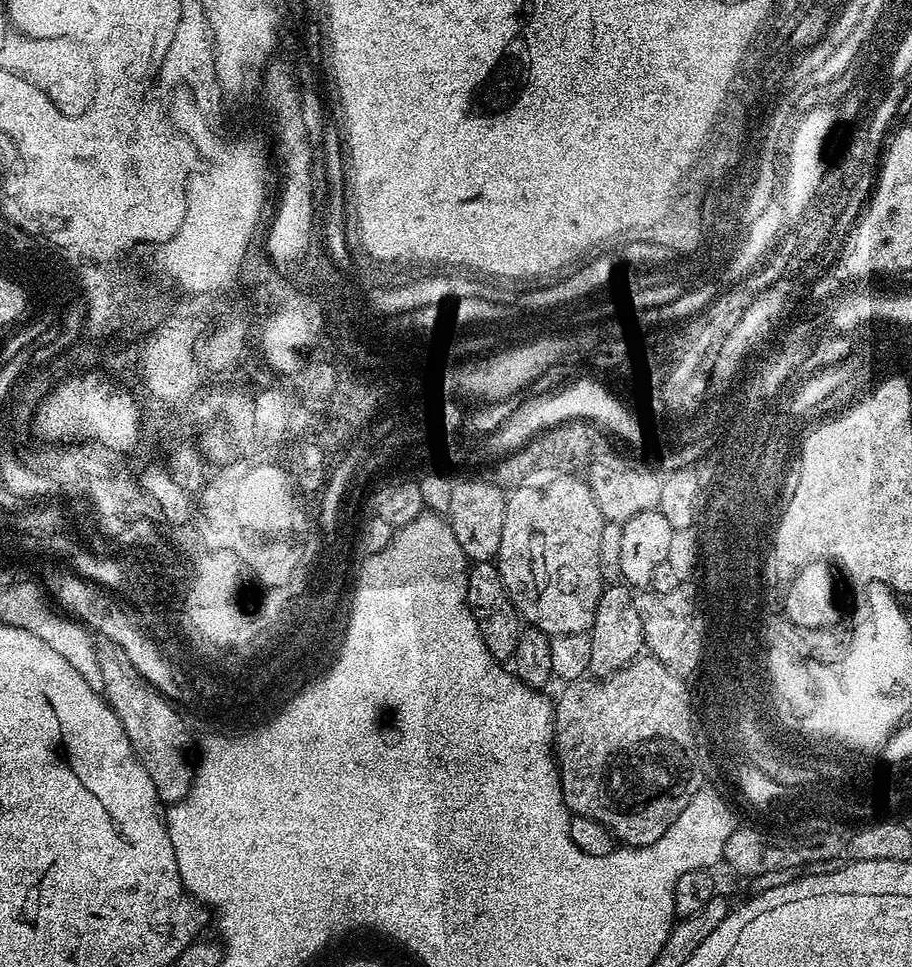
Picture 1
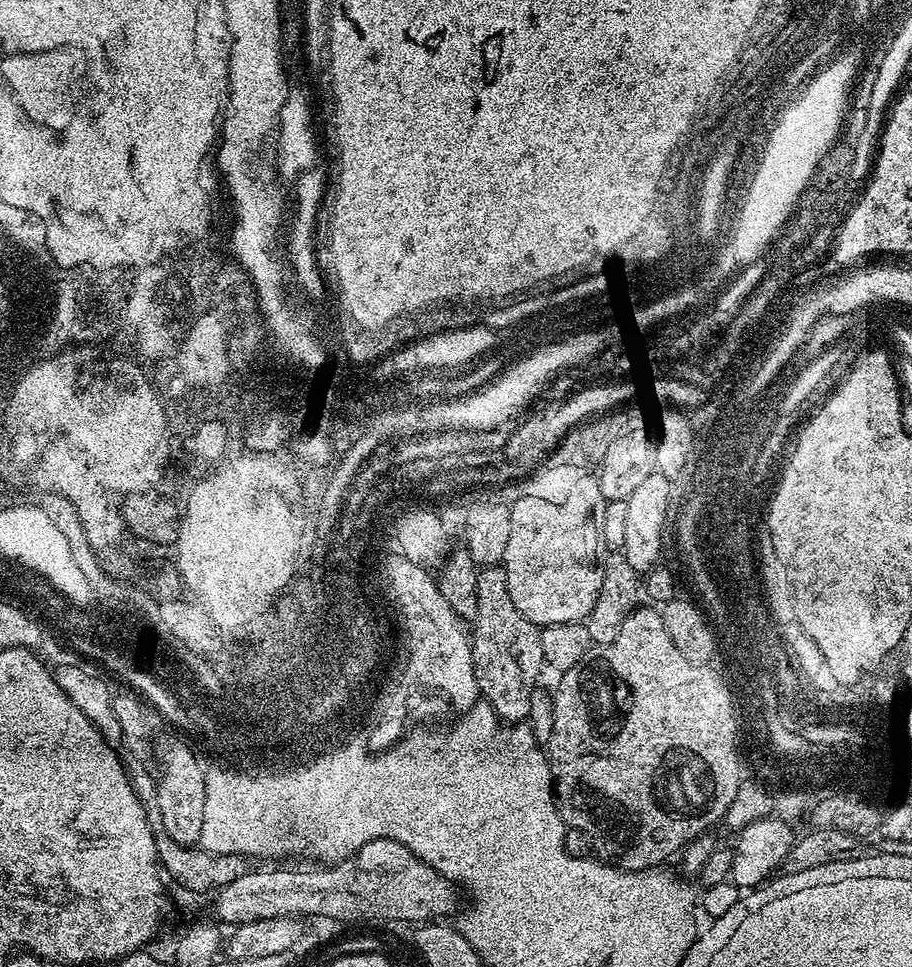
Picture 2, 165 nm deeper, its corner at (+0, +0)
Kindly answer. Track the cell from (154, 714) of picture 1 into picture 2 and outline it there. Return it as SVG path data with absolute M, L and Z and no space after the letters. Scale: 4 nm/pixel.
M168 736L157 741L154 760L160 763L160 774L155 777L159 789L159 813L162 814L166 833L174 841L185 845L195 845L202 834L202 813L205 783L202 780L200 756L192 753L188 744Z

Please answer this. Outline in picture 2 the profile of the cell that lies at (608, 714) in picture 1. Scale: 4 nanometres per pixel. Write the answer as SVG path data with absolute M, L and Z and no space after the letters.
M637 606L631 614L626 618L626 622L622 622L622 630L618 630L618 634L610 643L603 645L599 650L593 651L582 662L578 662L578 666L574 666L570 670L566 670L560 677L560 685L557 686L556 692L551 693L552 705L554 706L554 730L550 734L550 742L546 745L546 755L548 765L552 767L552 787L554 789L554 799L556 808L560 811L561 818L564 819L565 825L574 830L582 830L582 834L586 834L586 838L592 843L593 853L605 864L613 864L616 868L625 868L628 872L645 872L647 868L659 868L672 855L679 853L685 844L689 844L691 840L695 840L697 836L705 835L709 831L711 824L720 824L723 821L727 808L735 800L735 791L738 779L738 763L737 753L734 746L738 742L740 735L732 732L732 704L728 704L728 692L724 692L724 684L720 684L720 680L716 680L716 676L712 676L712 672L704 672L704 668L695 667L694 662L690 662L690 658L686 658L682 654L682 650L678 650L678 646L674 646L674 642L670 642L670 634L666 634L666 622L663 615L655 607Z

